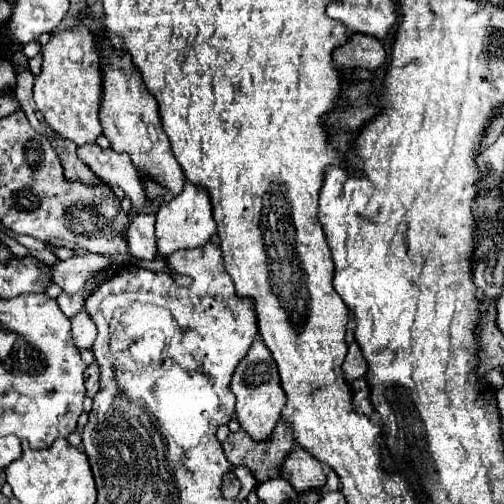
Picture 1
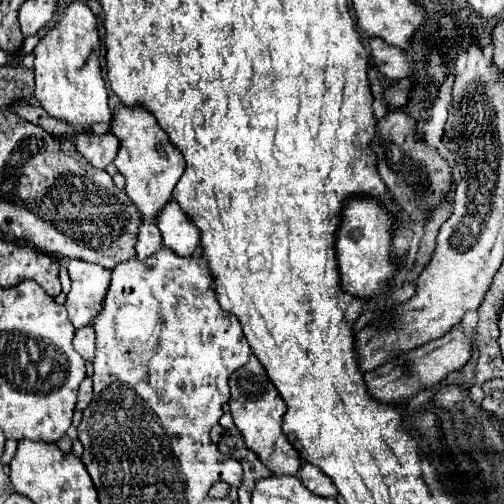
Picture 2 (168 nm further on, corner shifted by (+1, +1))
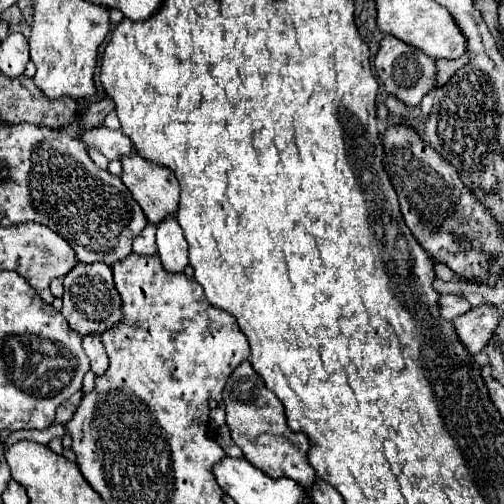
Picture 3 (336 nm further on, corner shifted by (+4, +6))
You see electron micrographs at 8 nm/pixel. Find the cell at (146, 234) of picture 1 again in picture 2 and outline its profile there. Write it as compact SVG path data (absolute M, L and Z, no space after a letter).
M143 222L139 228L139 240L137 240L137 258L147 260L151 254L155 254L161 248L161 232L153 222Z

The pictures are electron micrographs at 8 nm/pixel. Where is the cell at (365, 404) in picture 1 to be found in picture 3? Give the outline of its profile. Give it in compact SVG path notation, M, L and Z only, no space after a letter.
M480 305L456 317L452 323L460 343L466 345L466 351L470 355L476 355L492 337L494 329L498 327L498 319L500 319L500 313L492 305Z

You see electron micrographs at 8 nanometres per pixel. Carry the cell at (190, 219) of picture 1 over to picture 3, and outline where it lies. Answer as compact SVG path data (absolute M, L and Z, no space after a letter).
M174 215L158 223L156 245L158 245L158 255L166 271L170 273L184 271L184 267L188 265L188 243Z

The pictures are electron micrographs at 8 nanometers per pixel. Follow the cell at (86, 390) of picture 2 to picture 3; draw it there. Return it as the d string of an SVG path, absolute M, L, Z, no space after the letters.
M80 389L80 391L76 391L68 401L64 401L64 403L56 409L56 421L54 421L54 423L66 425L66 423L70 421L70 417L76 413L76 409L78 409L78 405L80 405L80 401L82 401L82 395L84 395L84 391Z

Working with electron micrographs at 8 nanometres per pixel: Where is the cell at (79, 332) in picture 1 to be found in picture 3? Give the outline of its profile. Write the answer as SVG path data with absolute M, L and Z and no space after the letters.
M84 335L82 337L82 347L90 359L90 369L96 375L102 375L108 365L108 357L104 351L104 345L100 343L100 335Z

